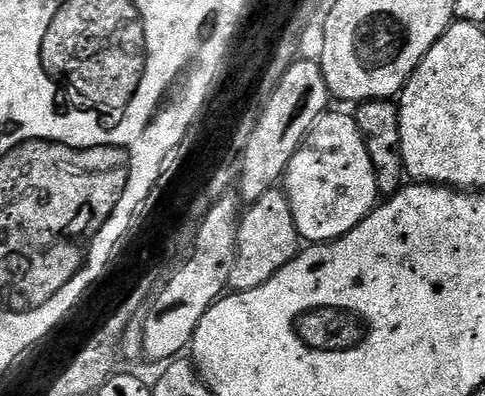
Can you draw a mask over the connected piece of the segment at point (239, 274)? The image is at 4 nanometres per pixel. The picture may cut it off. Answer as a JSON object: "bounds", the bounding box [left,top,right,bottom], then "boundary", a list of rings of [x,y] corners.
{"bounds":[228,188,303,293],"boundary":[[[280,188],[267,191],[267,195],[259,195],[259,199],[252,201],[246,209],[239,217],[237,253],[229,279],[228,288],[234,293],[246,293],[255,291],[255,287],[263,287],[267,279],[296,259],[303,245],[295,227],[295,217],[291,215],[289,198]]]}

